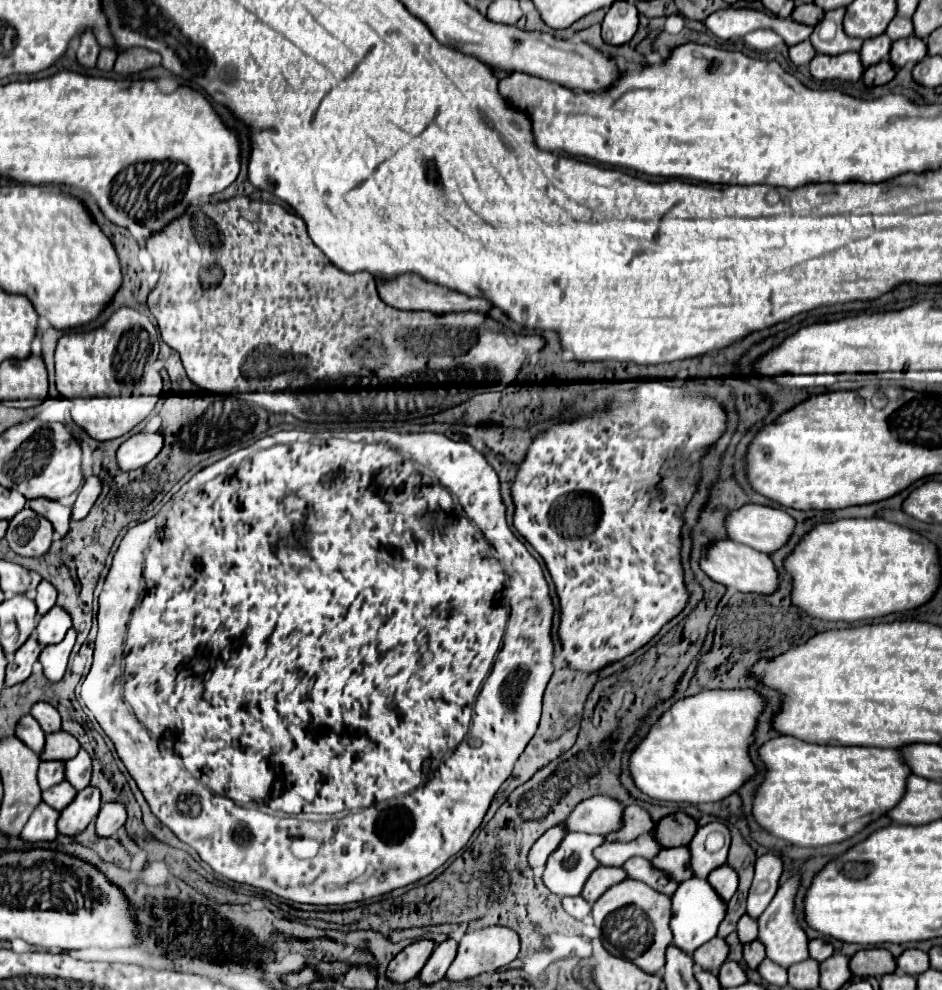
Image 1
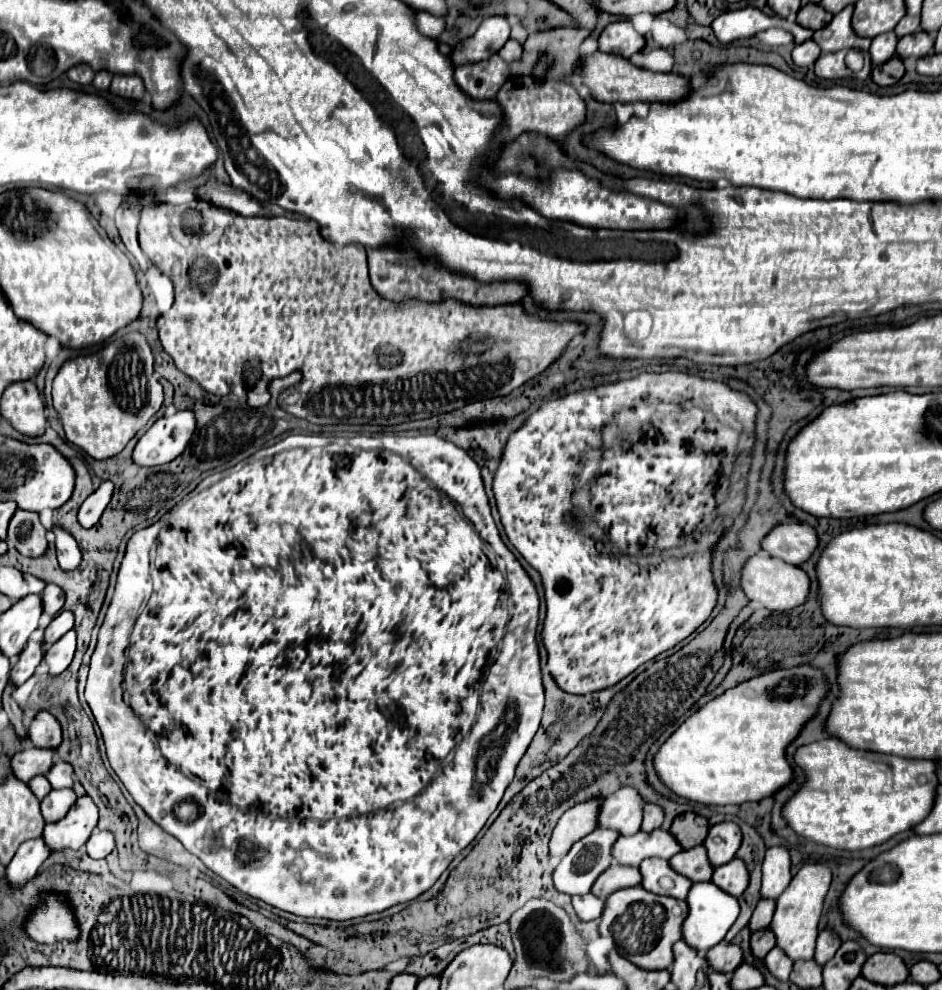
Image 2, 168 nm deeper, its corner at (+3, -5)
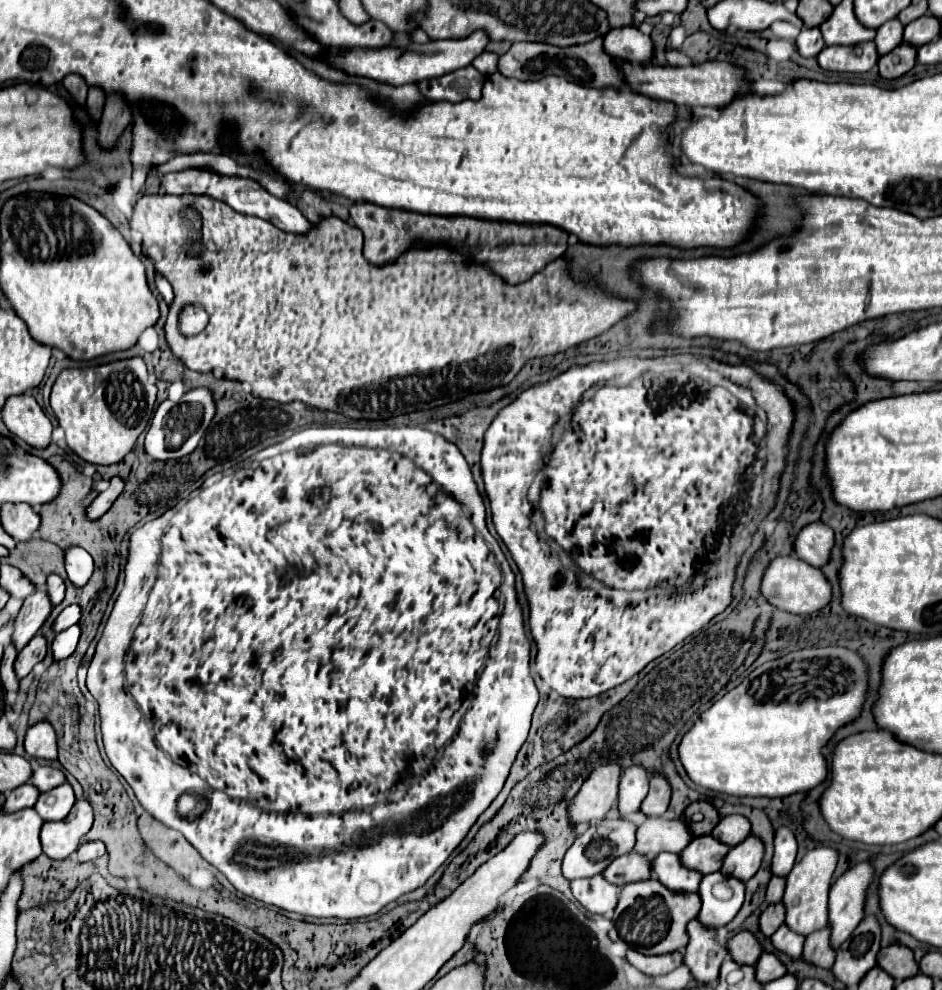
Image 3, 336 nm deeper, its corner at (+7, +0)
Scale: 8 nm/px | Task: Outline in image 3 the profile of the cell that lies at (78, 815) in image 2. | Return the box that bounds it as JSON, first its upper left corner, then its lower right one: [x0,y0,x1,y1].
[41,800,93,860]

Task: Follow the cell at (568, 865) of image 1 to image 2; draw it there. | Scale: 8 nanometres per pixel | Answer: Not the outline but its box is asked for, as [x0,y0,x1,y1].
[553,829,617,895]

